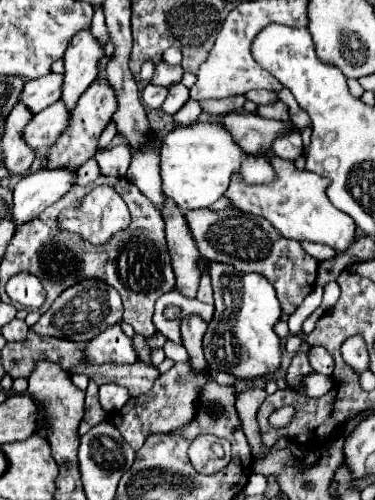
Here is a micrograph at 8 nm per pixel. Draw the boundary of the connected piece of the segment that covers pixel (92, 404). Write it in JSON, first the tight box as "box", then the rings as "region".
{"box":[80,380,108,434],"region":[[[90,380],[90,386],[86,390],[86,408],[84,408],[84,418],[80,424],[80,434],[88,432],[88,428],[92,428],[94,424],[106,418],[108,418],[108,412],[104,412],[98,404],[98,386],[94,384],[94,380]]]}

